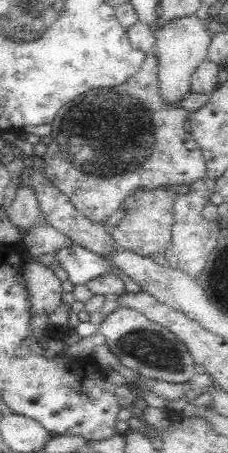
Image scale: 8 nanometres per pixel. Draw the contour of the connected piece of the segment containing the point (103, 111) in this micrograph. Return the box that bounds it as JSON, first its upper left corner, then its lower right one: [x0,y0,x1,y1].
[42,51,207,224]

